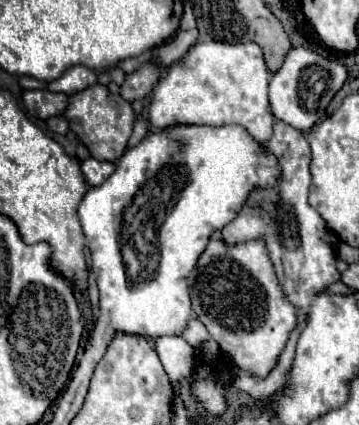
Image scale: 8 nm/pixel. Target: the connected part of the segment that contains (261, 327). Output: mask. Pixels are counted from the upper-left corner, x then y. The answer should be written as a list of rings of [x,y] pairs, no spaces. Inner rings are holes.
[[[209,240],[205,252],[197,260],[195,270],[189,276],[189,290],[193,312],[207,328],[209,336],[219,344],[223,354],[227,354],[227,358],[243,372],[255,378],[267,378],[277,364],[277,358],[283,352],[291,330],[297,324],[297,310],[283,298],[263,240],[253,240],[237,246],[227,246],[223,240]]]

